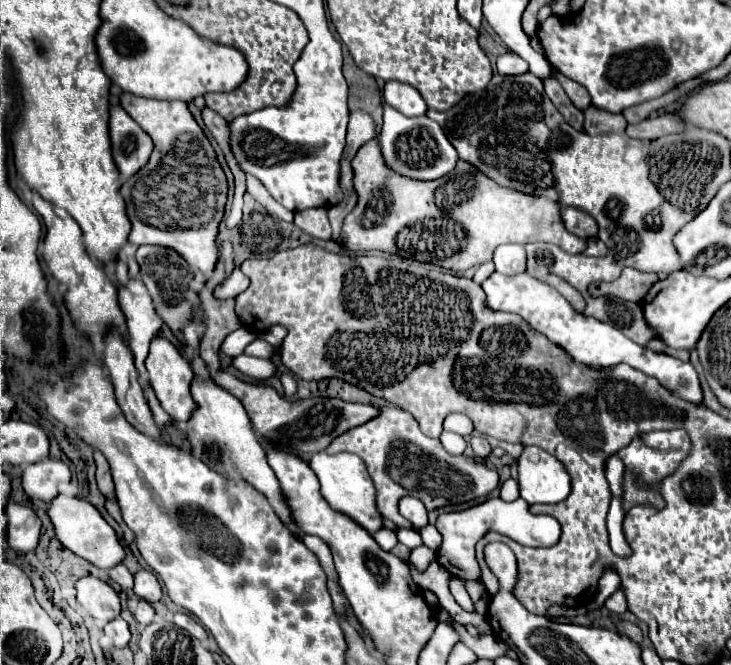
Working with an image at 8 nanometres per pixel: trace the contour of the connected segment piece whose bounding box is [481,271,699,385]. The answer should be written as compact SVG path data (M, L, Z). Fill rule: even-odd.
M493 273L487 281L483 281L483 291L487 295L487 305L495 311L509 311L521 315L535 331L541 331L553 343L561 345L575 361L593 365L593 367L613 367L619 363L627 363L645 375L651 375L661 381L661 385L699 385L697 373L691 363L683 363L671 355L655 353L645 349L631 339L627 339L619 329L611 327L609 323L597 321L595 317L585 317L577 313L567 299L557 293L553 287L521 273L517 277L505 277L501 273Z

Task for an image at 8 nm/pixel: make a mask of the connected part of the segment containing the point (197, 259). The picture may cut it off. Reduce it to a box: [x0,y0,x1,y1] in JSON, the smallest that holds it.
[121,93,227,273]

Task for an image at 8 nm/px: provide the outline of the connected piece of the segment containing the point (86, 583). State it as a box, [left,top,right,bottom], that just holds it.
[75,577,121,623]

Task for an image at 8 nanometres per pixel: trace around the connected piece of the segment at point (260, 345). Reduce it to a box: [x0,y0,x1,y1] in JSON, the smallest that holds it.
[245,337,273,357]

